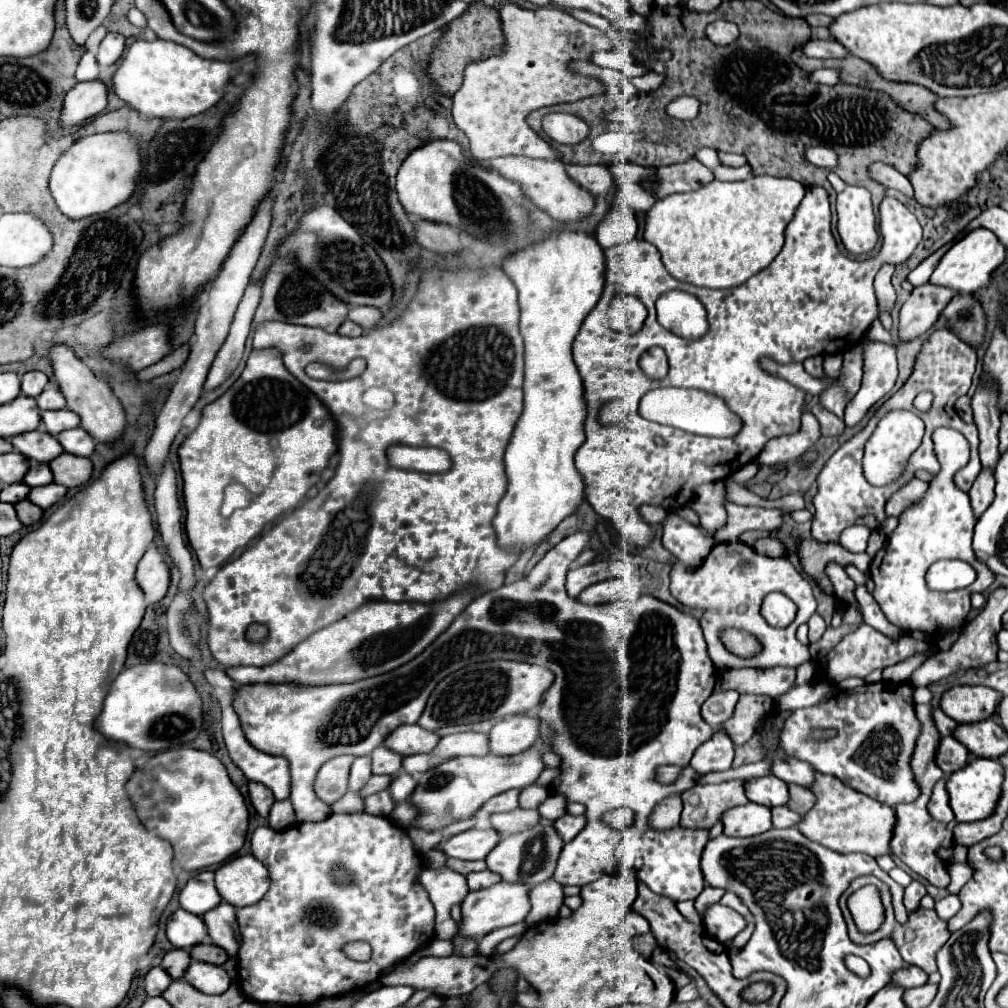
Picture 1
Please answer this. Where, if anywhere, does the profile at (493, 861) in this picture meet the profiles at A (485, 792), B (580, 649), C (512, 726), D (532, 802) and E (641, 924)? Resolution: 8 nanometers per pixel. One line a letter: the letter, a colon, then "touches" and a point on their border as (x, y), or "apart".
A: apart
B: touches (557, 860)
C: apart
D: apart
E: apart

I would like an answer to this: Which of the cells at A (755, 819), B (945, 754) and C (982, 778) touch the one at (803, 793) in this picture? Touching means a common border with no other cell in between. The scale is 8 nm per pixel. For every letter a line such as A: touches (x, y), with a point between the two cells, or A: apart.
A: apart
B: apart
C: apart

